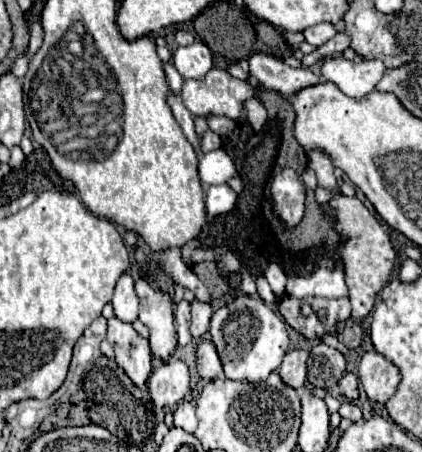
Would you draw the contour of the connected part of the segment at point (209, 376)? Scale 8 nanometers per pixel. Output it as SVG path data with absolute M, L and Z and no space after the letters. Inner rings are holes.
M203 340L197 348L197 372L205 380L215 380L217 376L223 374L221 360L219 360L215 344L211 340Z

